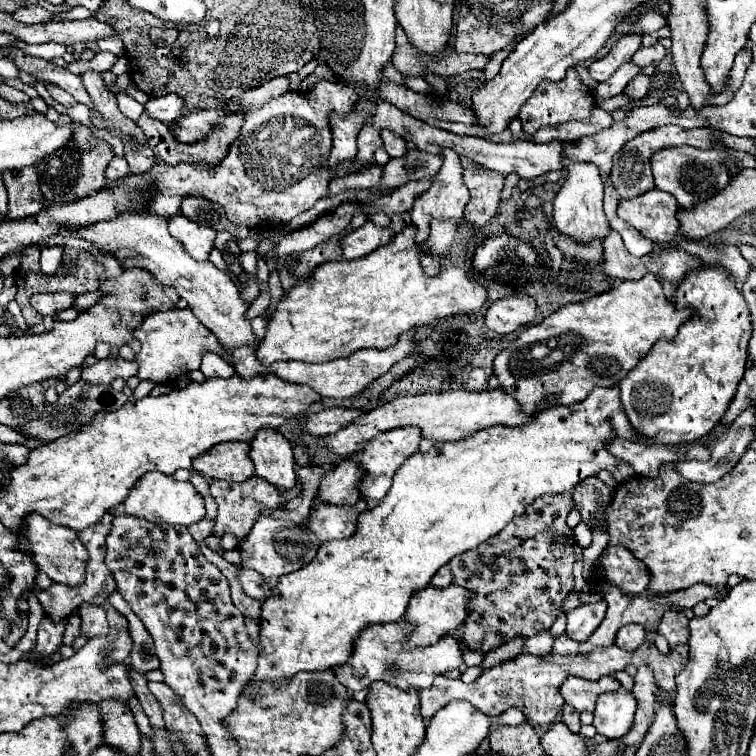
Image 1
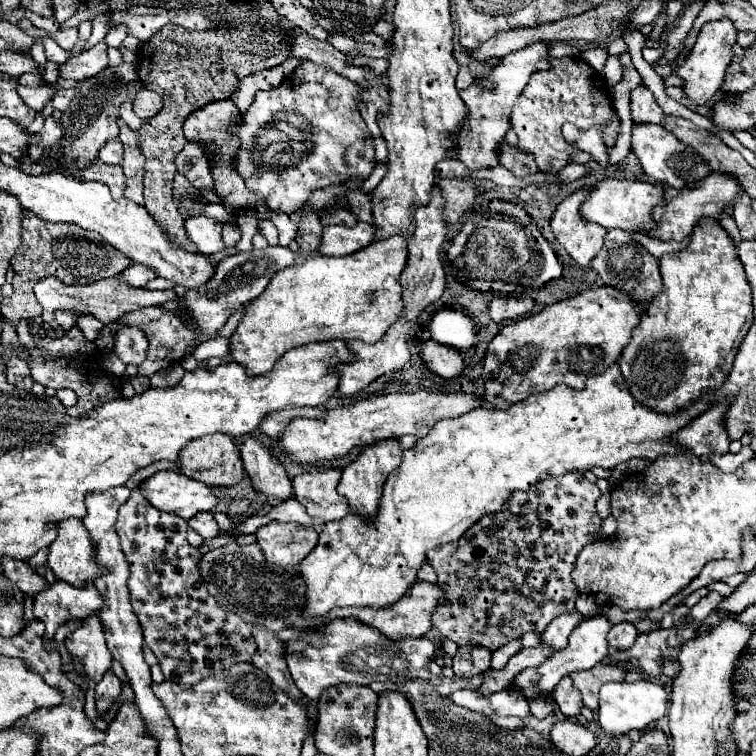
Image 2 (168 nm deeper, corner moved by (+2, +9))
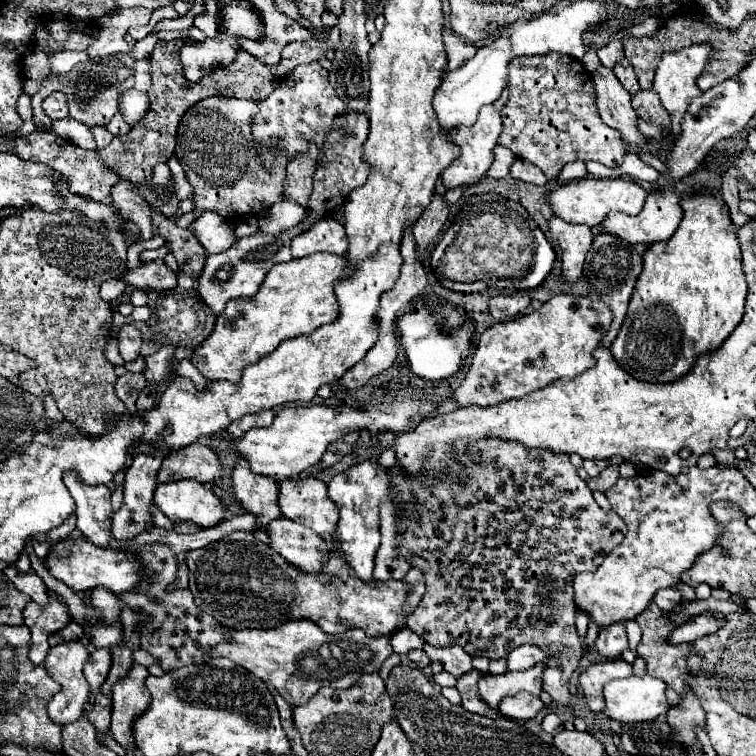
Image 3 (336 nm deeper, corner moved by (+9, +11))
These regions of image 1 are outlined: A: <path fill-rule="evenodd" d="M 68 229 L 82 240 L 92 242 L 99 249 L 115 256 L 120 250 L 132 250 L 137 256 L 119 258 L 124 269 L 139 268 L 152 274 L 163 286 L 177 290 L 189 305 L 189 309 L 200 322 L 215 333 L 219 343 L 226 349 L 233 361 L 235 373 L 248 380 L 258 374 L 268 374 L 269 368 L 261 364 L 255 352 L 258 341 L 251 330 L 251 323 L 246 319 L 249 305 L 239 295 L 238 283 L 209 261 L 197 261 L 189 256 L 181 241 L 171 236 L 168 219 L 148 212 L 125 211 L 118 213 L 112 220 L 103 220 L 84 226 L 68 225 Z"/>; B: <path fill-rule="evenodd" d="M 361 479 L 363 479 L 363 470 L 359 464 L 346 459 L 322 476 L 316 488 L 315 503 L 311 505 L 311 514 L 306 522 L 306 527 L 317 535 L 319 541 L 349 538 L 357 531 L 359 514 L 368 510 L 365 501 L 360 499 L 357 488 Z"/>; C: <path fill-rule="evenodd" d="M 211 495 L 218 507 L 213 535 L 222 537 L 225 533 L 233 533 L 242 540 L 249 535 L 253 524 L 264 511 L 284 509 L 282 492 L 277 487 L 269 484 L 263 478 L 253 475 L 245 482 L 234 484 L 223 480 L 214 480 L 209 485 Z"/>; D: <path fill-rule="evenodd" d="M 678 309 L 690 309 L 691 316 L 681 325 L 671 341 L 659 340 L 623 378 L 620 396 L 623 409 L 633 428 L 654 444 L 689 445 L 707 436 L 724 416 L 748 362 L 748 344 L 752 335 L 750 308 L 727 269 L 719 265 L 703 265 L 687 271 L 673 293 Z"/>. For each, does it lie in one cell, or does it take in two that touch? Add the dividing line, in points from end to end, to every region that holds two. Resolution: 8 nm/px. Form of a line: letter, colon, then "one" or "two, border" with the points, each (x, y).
A: one
B: two, border (359, 498), (351, 505), (337, 506), (319, 500), (315, 501)
C: one
D: one

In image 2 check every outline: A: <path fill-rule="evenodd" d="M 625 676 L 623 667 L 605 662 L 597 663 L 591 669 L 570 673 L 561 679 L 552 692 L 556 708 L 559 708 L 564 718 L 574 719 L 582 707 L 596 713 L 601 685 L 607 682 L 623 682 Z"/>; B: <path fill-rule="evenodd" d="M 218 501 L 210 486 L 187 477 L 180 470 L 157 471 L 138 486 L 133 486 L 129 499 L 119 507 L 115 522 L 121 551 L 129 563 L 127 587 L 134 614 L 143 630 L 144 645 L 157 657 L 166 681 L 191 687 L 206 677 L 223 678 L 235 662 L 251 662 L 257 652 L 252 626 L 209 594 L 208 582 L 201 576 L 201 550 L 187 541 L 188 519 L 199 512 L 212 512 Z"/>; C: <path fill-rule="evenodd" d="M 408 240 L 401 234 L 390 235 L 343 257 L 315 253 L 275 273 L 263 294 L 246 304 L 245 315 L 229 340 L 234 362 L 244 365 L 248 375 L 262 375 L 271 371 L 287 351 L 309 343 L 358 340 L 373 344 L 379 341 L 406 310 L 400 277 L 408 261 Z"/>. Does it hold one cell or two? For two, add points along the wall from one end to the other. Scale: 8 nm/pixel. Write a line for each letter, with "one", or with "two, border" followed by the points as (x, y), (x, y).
A: two, border (569, 676), (573, 686), (581, 695), (584, 706)
B: two, border (135, 487), (146, 500), (159, 510), (176, 514), (187, 520)
C: one

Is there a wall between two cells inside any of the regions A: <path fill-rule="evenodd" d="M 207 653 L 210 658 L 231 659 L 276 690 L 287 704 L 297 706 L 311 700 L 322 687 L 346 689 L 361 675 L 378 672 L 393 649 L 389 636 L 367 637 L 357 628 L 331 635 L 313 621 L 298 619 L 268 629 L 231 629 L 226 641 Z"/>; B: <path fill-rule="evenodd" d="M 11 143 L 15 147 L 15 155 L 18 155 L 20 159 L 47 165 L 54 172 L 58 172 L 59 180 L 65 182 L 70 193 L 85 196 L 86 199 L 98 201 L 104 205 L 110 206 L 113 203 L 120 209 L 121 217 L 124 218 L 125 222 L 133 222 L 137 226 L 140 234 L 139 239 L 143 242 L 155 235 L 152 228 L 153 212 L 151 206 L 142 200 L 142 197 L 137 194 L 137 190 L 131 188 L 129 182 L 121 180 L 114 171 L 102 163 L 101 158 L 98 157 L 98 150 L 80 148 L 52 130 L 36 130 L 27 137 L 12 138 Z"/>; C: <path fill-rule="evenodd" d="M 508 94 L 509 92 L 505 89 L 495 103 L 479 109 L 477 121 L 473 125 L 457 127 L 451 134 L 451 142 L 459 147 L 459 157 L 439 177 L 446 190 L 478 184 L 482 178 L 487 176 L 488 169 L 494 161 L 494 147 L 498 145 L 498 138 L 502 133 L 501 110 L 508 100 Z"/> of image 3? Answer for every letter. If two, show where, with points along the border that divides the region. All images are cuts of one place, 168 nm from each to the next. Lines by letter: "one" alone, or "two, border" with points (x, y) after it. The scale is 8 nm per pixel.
A: one
B: two, border (120, 179), (110, 190), (113, 202)
C: one

